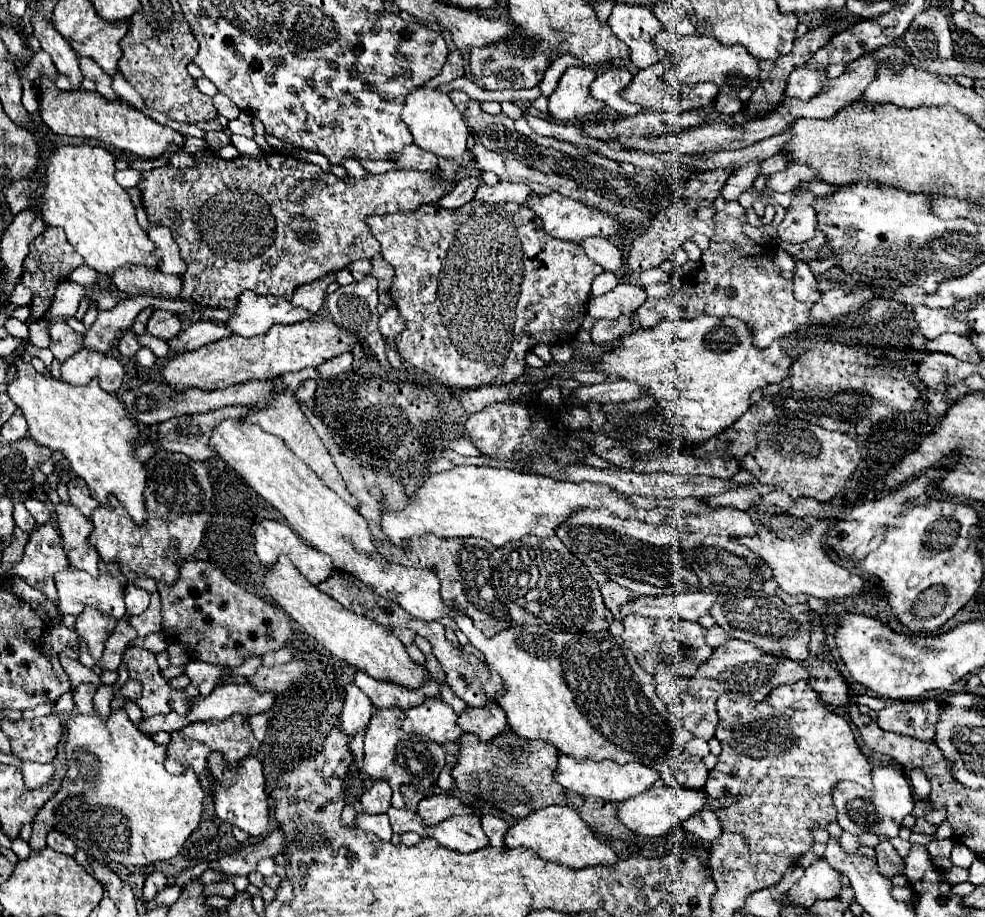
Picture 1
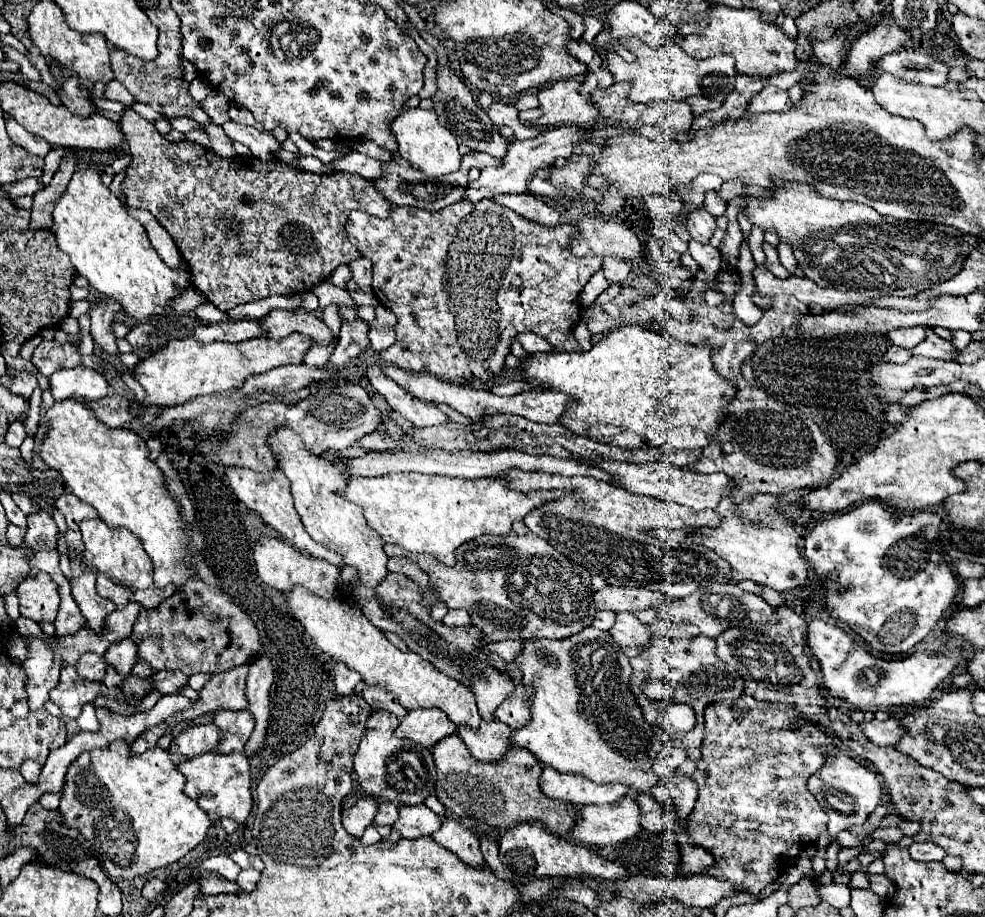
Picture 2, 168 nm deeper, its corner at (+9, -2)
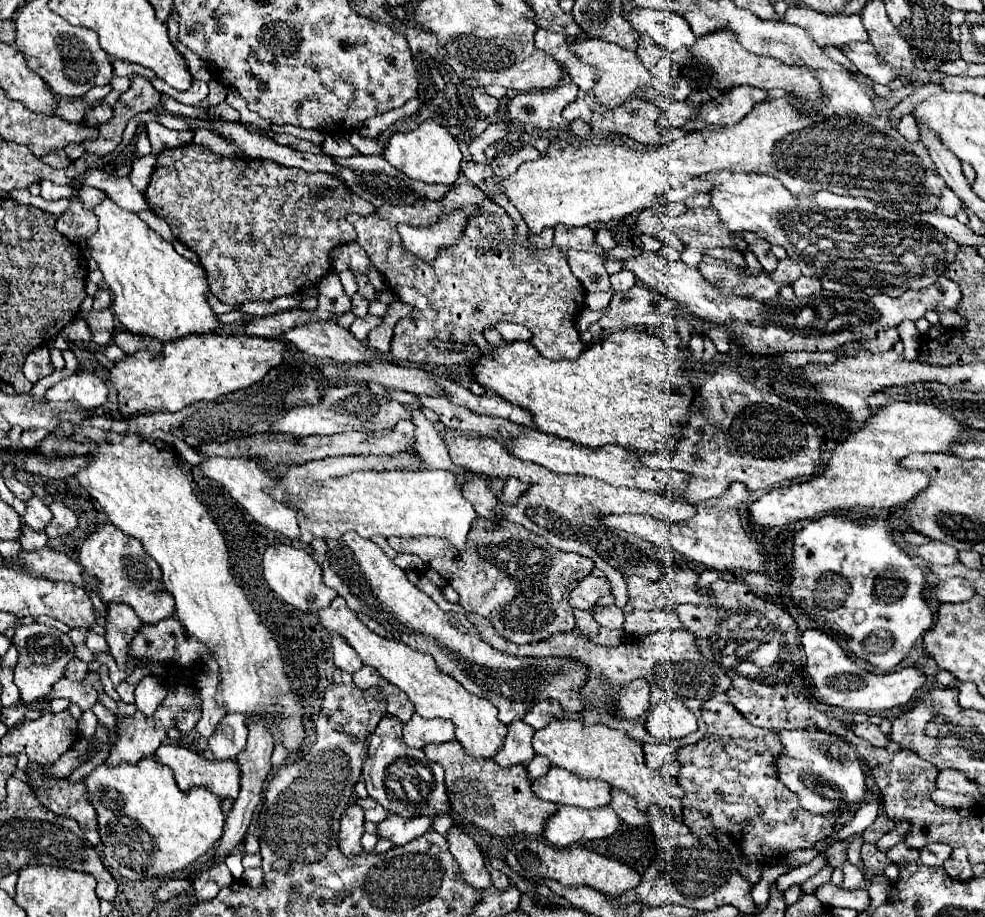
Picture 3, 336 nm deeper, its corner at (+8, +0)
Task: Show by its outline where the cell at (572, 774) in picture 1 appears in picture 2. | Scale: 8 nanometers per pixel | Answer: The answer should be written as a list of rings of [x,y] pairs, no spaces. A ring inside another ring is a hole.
[[[549,766],[543,768],[539,786],[549,798],[579,806],[617,802],[631,790],[625,784],[597,784],[579,774],[561,774]]]

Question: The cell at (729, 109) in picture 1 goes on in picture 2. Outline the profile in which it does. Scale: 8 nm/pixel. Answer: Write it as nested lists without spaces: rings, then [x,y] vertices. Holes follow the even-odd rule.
[[[691,96],[689,102],[691,102],[691,106],[693,106],[695,116],[699,116],[701,112],[707,112],[707,110],[715,110],[715,108],[719,106],[717,100],[709,100],[709,98],[703,98],[703,96],[701,96],[701,98],[699,98],[699,96]]]

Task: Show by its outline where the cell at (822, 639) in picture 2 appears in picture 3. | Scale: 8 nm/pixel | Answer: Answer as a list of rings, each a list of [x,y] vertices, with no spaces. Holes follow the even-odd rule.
[[[806,630],[800,638],[806,654],[806,672],[810,676],[810,694],[816,702],[840,706],[852,712],[884,712],[894,706],[902,706],[910,696],[926,682],[918,668],[902,668],[892,674],[866,672],[852,656],[848,656],[840,644],[822,630]]]

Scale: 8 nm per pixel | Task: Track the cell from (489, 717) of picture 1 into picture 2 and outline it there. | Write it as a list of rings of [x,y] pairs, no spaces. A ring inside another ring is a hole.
[[[481,720],[479,728],[469,728],[469,724],[463,724],[457,728],[457,734],[467,744],[469,752],[483,762],[501,760],[511,746],[511,728],[499,720]]]

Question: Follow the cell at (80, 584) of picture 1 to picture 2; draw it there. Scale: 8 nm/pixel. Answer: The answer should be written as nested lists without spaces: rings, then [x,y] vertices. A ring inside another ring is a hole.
[[[45,572],[27,576],[17,588],[19,612],[35,622],[53,622],[59,610],[59,586]]]

